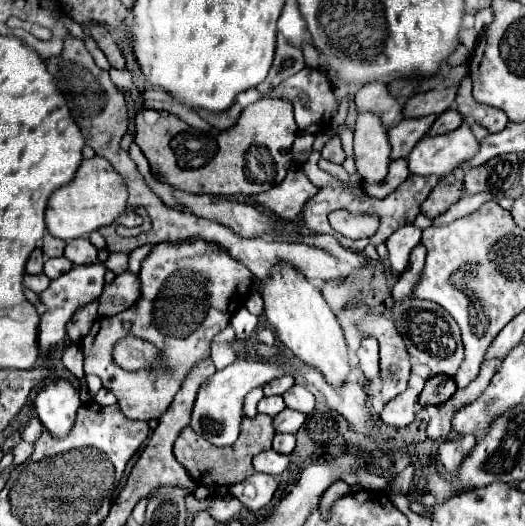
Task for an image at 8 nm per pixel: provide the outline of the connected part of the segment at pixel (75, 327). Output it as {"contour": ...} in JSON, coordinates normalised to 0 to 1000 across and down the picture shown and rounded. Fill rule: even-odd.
{"contour":[[[187,567],[154,582],[139,605],[131,608],[128,616],[128,639],[139,646],[139,650],[150,650],[150,643],[160,643],[173,627],[177,612],[187,605]]]}

